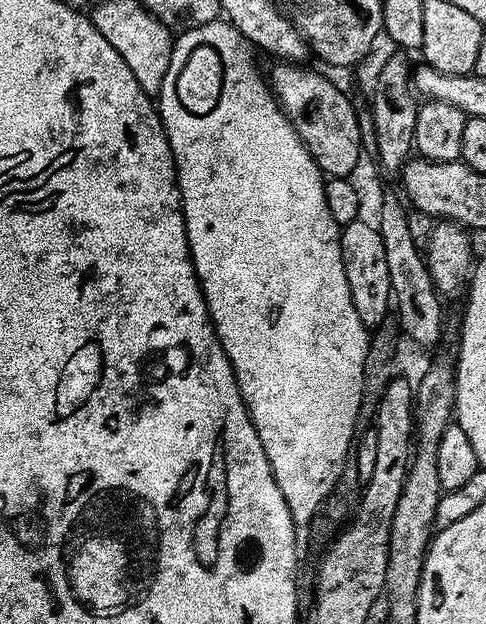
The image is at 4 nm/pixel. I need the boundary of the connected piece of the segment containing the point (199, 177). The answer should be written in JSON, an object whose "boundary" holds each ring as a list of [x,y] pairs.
{"boundary":[[[223,18],[205,26],[180,31],[173,40],[173,54],[169,58],[169,70],[157,97],[157,107],[175,159],[175,178],[179,182],[179,197],[183,203],[191,261],[211,315],[211,325],[214,326],[217,338],[233,366],[241,398],[245,402],[247,413],[251,415],[257,438],[261,438],[261,446],[265,446],[273,478],[277,486],[281,486],[281,494],[285,494],[289,514],[295,525],[307,526],[310,525],[313,514],[317,514],[321,502],[325,502],[325,498],[333,490],[343,463],[347,460],[346,450],[354,439],[354,422],[361,406],[362,370],[371,337],[361,318],[357,318],[357,310],[349,294],[349,282],[345,282],[339,241],[341,225],[333,218],[333,214],[329,214],[329,206],[325,206],[325,175],[303,145],[290,118],[280,107],[264,73],[259,73],[251,52],[253,53],[252,45]]]}

